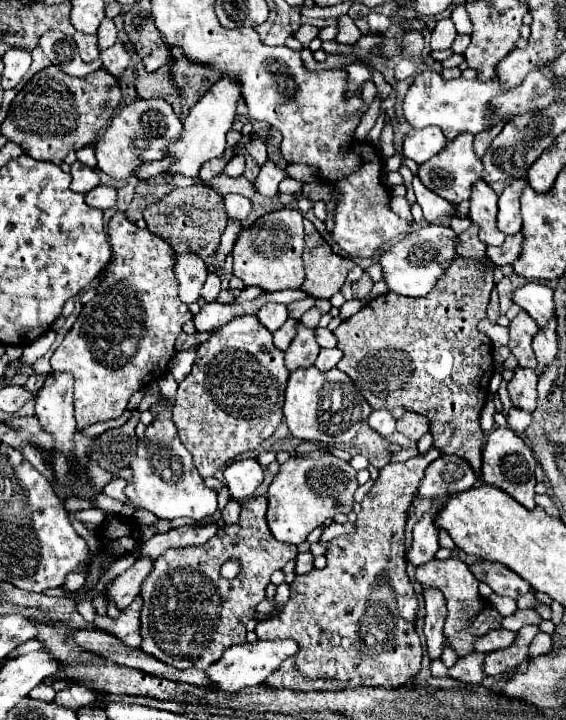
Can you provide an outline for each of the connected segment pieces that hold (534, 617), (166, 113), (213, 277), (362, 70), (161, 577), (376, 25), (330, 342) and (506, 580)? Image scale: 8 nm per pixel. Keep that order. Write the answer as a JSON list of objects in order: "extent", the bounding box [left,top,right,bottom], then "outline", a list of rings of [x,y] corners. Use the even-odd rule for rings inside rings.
[{"extent":[500,609,542,631],"outline":[[[526,609],[526,611],[516,611],[514,615],[510,615],[510,617],[504,617],[502,621],[500,621],[500,629],[508,629],[508,631],[518,631],[518,629],[522,629],[524,625],[528,625],[528,623],[540,623],[542,619],[540,619],[540,615],[536,613],[536,611],[532,611],[532,609]]]},{"extent":[96,97,182,179],"outline":[[[160,97],[154,99],[136,99],[126,105],[104,131],[104,135],[96,141],[96,159],[98,169],[108,173],[114,179],[130,177],[138,165],[164,159],[168,147],[178,141],[182,135],[182,121],[174,113],[172,105]]]},{"extent":[202,273,220,301],"outline":[[[210,273],[208,275],[208,279],[206,279],[206,283],[204,283],[204,287],[202,287],[202,297],[206,299],[206,301],[216,301],[216,297],[220,295],[220,279],[218,279],[218,275],[216,273]]]},{"extent":[346,63,372,95],"outline":[[[352,63],[352,65],[346,67],[346,71],[348,71],[348,81],[350,81],[350,85],[352,85],[352,89],[348,91],[348,95],[354,95],[354,93],[362,87],[362,83],[372,77],[372,73],[366,69],[366,65],[356,65],[356,63]]]},{"extent":[140,497,298,671],"outline":[[[252,497],[242,505],[242,513],[238,523],[224,525],[218,533],[204,545],[198,547],[182,547],[164,551],[154,565],[154,571],[142,583],[140,595],[144,599],[142,607],[142,651],[174,665],[178,669],[202,669],[206,671],[214,661],[218,661],[230,645],[238,645],[246,641],[246,623],[256,617],[256,605],[266,599],[266,585],[276,569],[282,569],[290,559],[298,555],[296,547],[290,543],[280,543],[268,529],[266,523],[268,499]],[[238,559],[240,573],[234,579],[224,579],[220,575],[222,563]]]},{"extent":[368,13,392,35],"outline":[[[370,13],[368,15],[368,25],[370,25],[370,33],[374,35],[382,35],[392,27],[392,19],[388,15],[380,15],[380,13]]]},{"extent":[314,327,336,347],"outline":[[[318,327],[314,333],[316,333],[316,341],[318,341],[320,347],[336,347],[336,337],[330,329]]]},{"extent":[470,561,530,599],"outline":[[[482,561],[482,563],[470,565],[470,571],[476,575],[478,581],[488,583],[490,589],[498,595],[518,599],[518,597],[522,597],[524,593],[530,591],[528,581],[524,581],[522,577],[518,577],[514,571],[506,569],[504,565]]]}]

